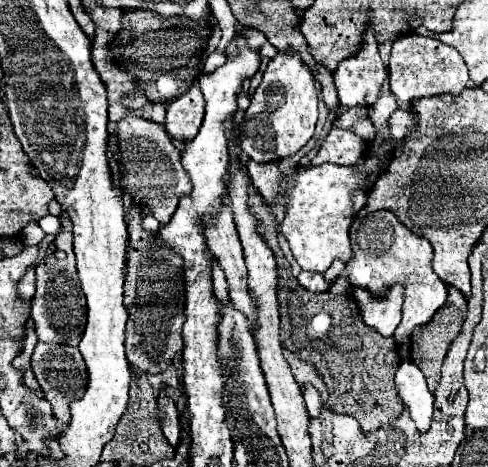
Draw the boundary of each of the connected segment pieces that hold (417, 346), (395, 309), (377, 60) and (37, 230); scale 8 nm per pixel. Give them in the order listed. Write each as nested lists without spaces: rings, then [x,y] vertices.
[[[448,288],[448,300],[446,304],[432,316],[430,324],[424,324],[422,328],[414,328],[412,342],[410,342],[410,360],[424,372],[430,392],[434,392],[438,380],[440,380],[440,368],[444,362],[444,356],[452,344],[452,340],[458,336],[462,324],[466,320],[466,296],[458,292],[456,288]]]
[[[402,284],[390,286],[382,296],[374,296],[362,288],[354,288],[354,298],[358,302],[360,314],[370,328],[376,328],[382,336],[392,336],[402,320],[404,288]]]
[[[368,27],[362,50],[354,58],[344,60],[334,72],[340,104],[346,104],[346,108],[372,106],[378,100],[387,76],[373,30]]]
[[[34,221],[29,222],[20,233],[20,240],[25,246],[36,246],[44,238],[44,231]]]

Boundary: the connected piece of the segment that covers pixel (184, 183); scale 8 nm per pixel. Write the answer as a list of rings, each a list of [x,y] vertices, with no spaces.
[[[120,122],[116,134],[122,158],[120,170],[114,174],[114,184],[120,188],[126,186],[134,202],[146,204],[146,214],[152,214],[166,224],[178,206],[180,196],[192,190],[188,174],[180,162],[180,152],[168,134],[120,134]]]

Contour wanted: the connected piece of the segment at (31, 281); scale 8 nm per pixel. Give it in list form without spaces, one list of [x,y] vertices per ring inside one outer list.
[[[30,270],[30,272],[20,280],[18,290],[20,290],[22,300],[26,300],[26,302],[32,300],[32,296],[34,296],[34,292],[36,292],[36,274],[34,274],[34,270]]]

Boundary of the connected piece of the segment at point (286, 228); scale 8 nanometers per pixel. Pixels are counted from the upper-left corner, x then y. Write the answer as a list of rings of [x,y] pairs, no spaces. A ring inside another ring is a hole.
[[[368,148],[358,164],[358,168],[322,164],[312,168],[292,168],[292,176],[286,180],[288,190],[282,200],[286,202],[286,218],[282,222],[282,234],[288,238],[290,250],[302,270],[326,272],[334,260],[348,264],[352,260],[352,248],[348,238],[348,228],[354,212],[352,192],[370,192],[376,180],[386,172],[392,158],[376,158]]]

